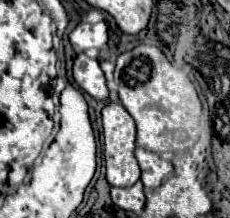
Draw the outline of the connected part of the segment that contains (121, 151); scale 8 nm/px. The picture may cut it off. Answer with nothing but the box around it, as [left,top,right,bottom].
[102,103,140,187]

